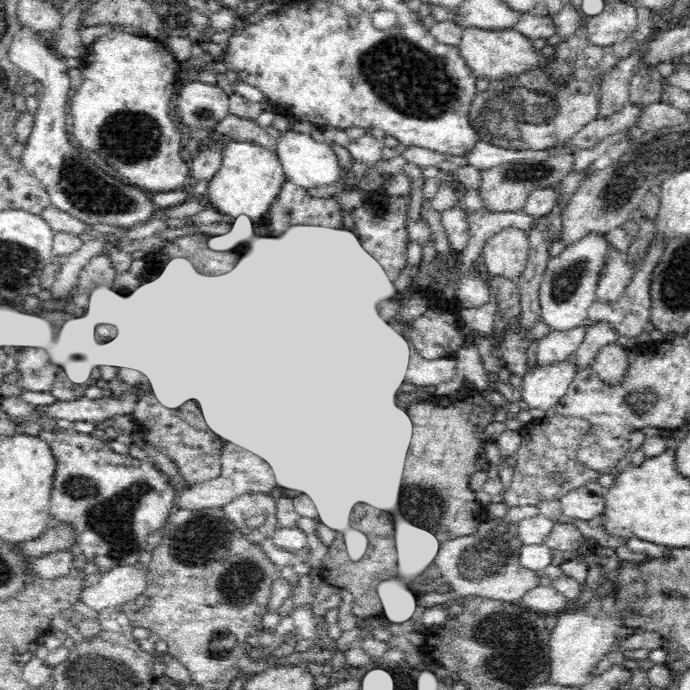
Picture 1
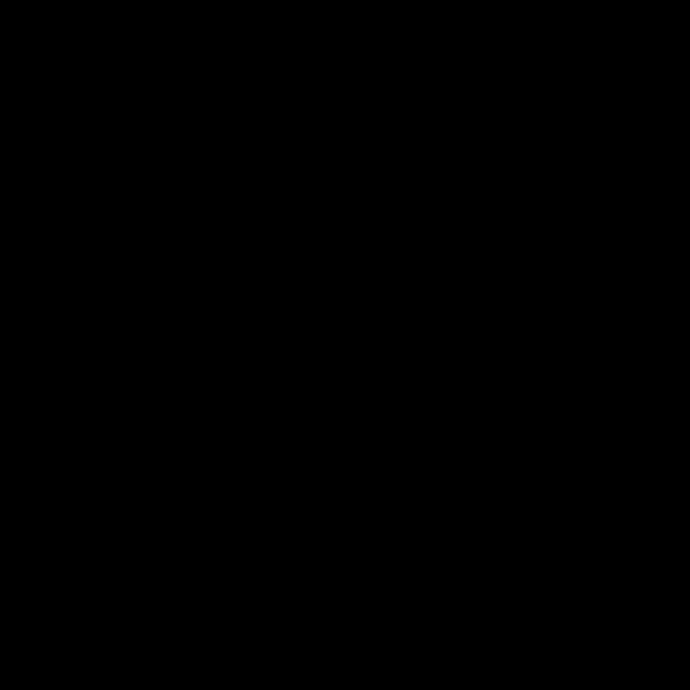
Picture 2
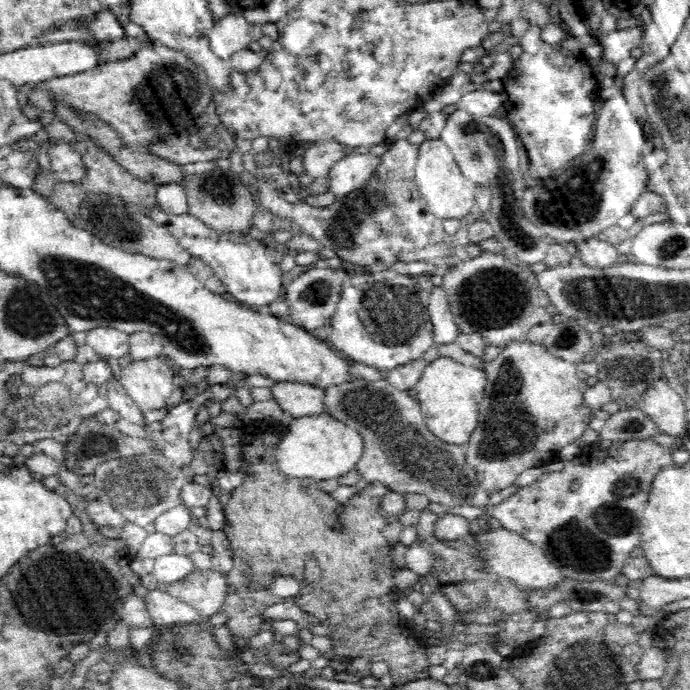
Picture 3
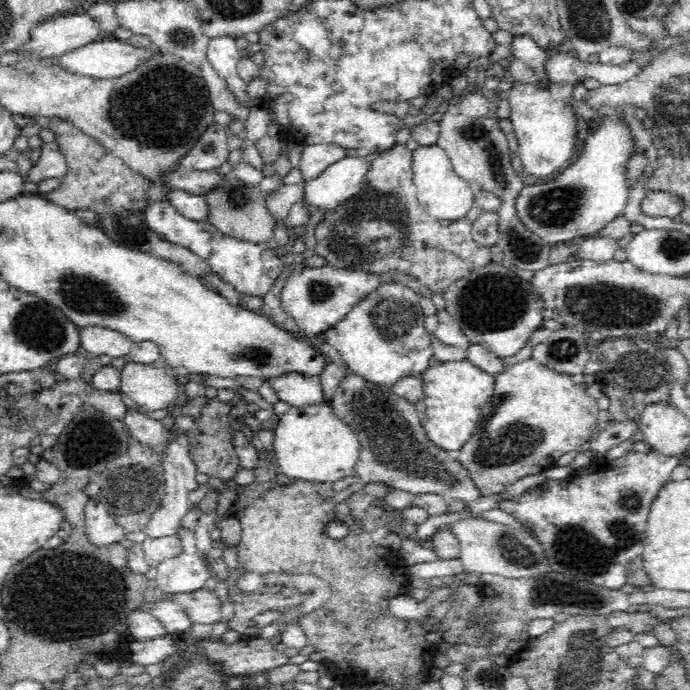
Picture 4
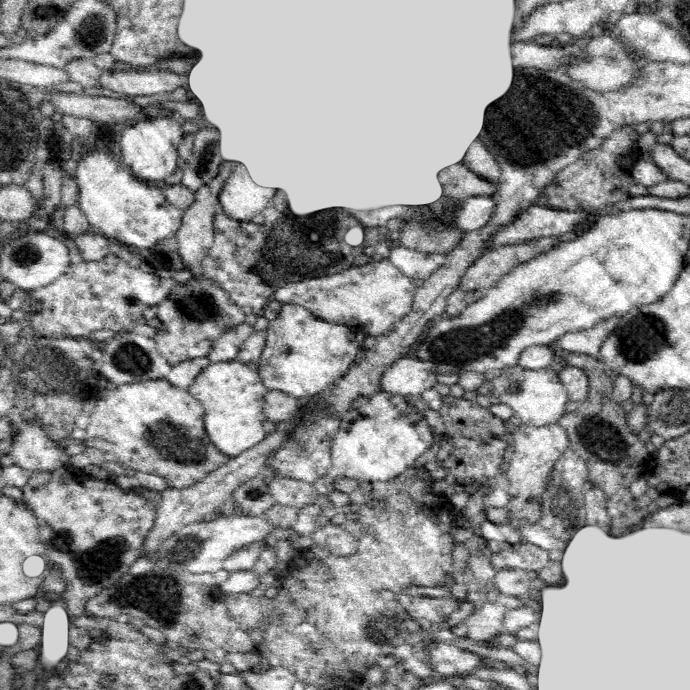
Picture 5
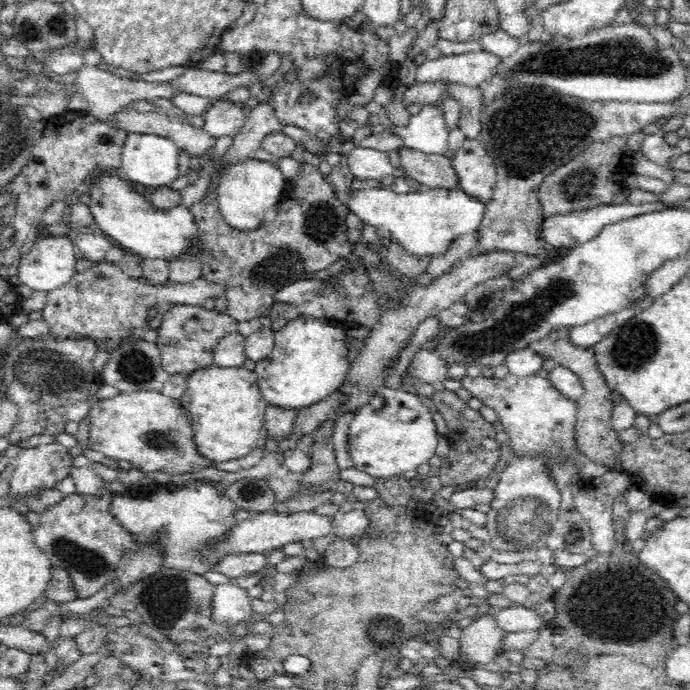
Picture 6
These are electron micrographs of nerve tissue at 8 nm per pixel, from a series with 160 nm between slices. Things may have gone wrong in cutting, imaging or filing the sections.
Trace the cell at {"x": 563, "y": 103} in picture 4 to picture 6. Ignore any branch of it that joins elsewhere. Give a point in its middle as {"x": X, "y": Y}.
{"x": 151, "y": 160}

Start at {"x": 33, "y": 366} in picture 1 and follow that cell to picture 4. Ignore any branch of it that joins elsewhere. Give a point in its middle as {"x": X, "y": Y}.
{"x": 668, "y": 434}

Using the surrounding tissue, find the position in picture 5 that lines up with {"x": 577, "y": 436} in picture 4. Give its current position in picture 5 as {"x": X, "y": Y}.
{"x": 112, "y": 436}

